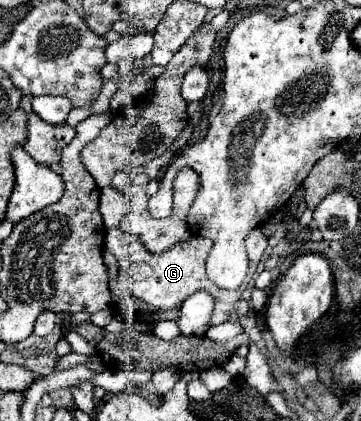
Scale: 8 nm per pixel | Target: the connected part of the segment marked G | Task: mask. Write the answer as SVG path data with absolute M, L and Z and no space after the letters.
M112 228L112 230L106 230L106 240L104 240L104 246L116 256L118 264L120 264L120 276L118 276L118 286L130 294L134 294L136 298L152 304L154 308L158 310L172 310L172 308L180 308L182 302L194 294L196 290L208 290L216 304L214 304L214 314L210 318L210 326L214 324L222 324L230 318L230 312L235 310L237 303L242 296L242 292L246 290L248 282L252 280L256 268L258 268L258 262L266 250L266 242L268 238L264 236L264 232L260 228L254 228L248 232L244 244L246 244L246 251L248 258L250 258L250 268L248 268L248 274L244 284L234 288L232 290L218 288L216 284L212 284L204 272L204 264L206 264L206 258L208 258L208 252L212 250L214 242L210 238L200 238L200 236L194 236L190 238L188 242L180 242L176 244L174 248L168 248L166 252L160 252L160 254L152 254L136 236L132 234L126 234L122 232L120 228Z

